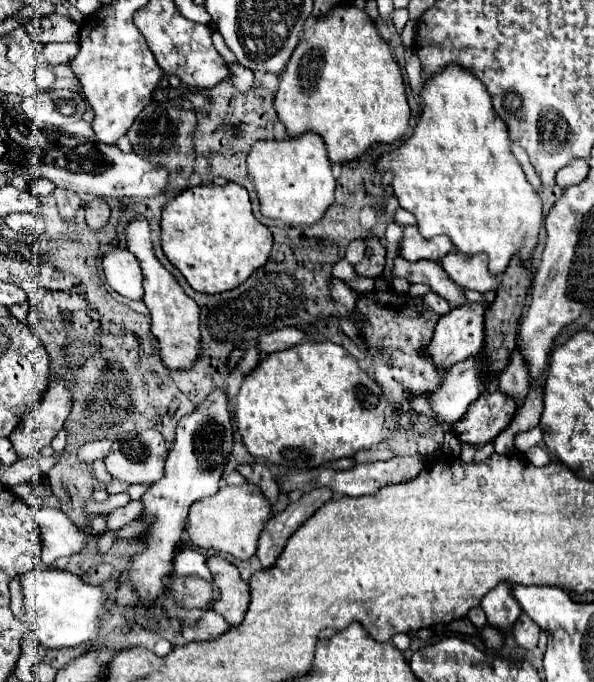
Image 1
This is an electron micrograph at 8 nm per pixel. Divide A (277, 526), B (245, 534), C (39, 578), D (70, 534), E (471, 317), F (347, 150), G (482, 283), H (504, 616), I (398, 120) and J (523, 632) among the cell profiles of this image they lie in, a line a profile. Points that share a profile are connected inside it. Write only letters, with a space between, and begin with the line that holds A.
A
B
C
D
E
F I
G
H
J

